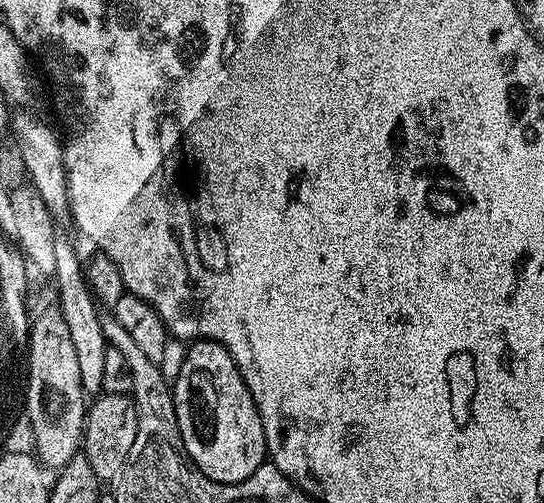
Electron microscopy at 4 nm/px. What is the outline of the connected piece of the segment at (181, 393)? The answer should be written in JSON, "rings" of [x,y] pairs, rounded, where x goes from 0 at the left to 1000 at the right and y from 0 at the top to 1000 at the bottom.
{"rings":[[[392,674],[357,678],[342,692],[331,746],[316,763],[324,837],[349,915],[399,960],[439,960],[491,918],[485,845],[441,734],[412,684]]]}

